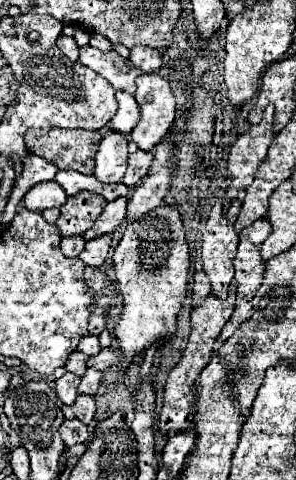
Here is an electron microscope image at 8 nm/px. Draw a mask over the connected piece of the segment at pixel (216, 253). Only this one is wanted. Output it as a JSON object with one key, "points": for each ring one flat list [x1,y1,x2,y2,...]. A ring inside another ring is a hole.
{"points":[[233,227,203,229,203,271,211,279,213,295,227,299,227,289,233,279,233,259,239,237]]}

